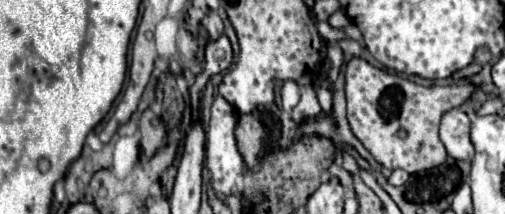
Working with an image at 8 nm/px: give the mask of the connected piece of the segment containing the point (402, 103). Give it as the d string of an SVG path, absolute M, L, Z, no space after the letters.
M352 58L346 66L348 122L358 140L384 168L418 172L420 168L442 164L448 154L438 138L440 118L444 112L466 102L474 90L472 84L420 86L396 74L382 72L362 58Z

